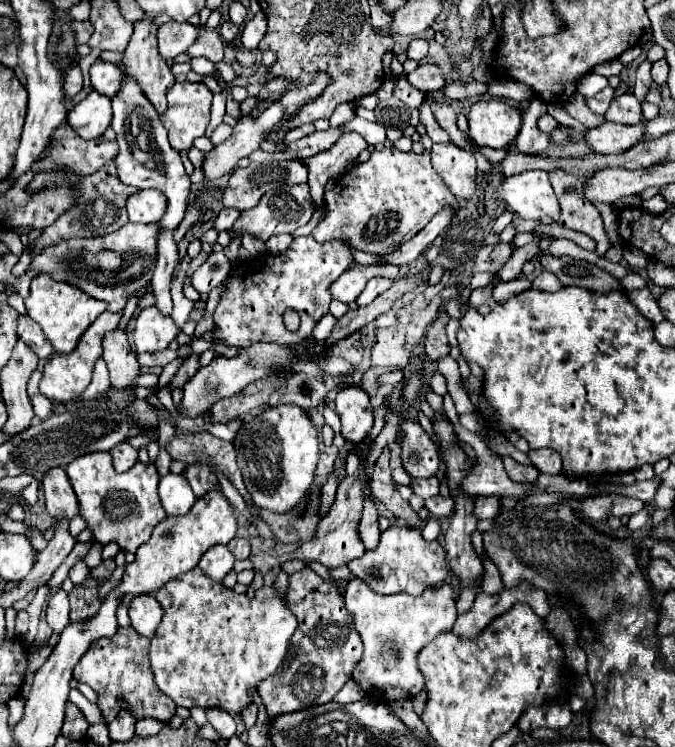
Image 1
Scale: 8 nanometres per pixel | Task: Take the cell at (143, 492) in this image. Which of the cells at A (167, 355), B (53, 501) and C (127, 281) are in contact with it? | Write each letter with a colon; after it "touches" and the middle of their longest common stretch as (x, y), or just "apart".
A: apart
B: touches (72, 489)
C: apart

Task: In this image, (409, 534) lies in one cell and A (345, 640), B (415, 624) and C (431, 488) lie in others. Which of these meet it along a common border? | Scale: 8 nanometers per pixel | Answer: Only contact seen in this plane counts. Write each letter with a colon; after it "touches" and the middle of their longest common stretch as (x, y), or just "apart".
A: apart
B: touches (390, 594)
C: apart

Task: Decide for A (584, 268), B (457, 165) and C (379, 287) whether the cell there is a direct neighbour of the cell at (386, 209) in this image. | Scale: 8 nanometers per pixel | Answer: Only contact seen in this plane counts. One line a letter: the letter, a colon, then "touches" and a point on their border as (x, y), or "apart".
A: apart
B: touches (443, 179)
C: apart

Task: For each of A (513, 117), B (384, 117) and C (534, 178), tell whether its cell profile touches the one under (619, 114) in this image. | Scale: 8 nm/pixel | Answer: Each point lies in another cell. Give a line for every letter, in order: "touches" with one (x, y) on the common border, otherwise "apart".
A: apart
B: apart
C: apart

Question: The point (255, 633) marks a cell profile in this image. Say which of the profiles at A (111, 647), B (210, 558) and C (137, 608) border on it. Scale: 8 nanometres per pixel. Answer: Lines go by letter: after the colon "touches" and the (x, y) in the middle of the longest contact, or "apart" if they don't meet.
A: touches (154, 678)
B: touches (207, 575)
C: touches (162, 616)

